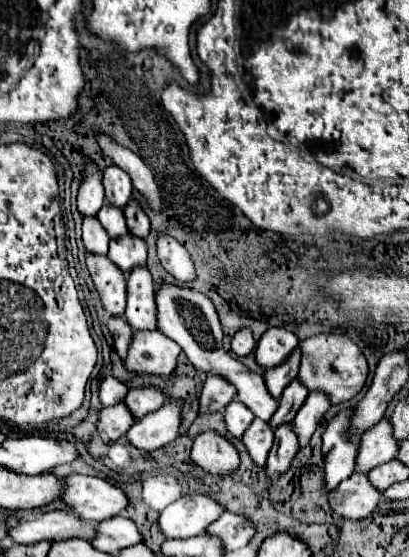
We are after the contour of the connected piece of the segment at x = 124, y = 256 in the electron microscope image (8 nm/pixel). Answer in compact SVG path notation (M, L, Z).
M126 233L122 237L110 239L110 251L108 257L124 271L128 273L136 265L146 263L146 243L142 237L136 237L132 233Z

